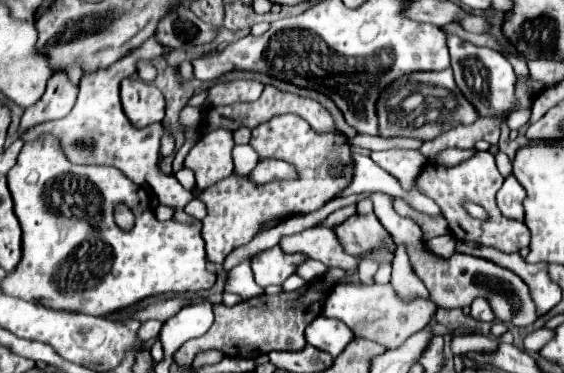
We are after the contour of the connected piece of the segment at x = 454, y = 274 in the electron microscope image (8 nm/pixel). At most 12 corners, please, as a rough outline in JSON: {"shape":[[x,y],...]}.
{"shape":[[384,193],[374,213],[406,245],[414,273],[436,305],[496,301],[502,321],[532,325],[528,285],[474,255],[428,251],[422,229]]}

